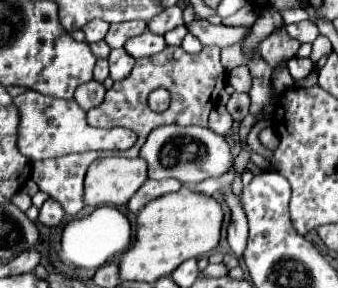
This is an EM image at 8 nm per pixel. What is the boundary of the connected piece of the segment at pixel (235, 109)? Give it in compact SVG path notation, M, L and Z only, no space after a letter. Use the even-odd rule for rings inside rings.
M233 93L229 97L227 111L231 113L235 123L243 123L243 119L249 115L249 105L251 105L251 99L247 93Z

